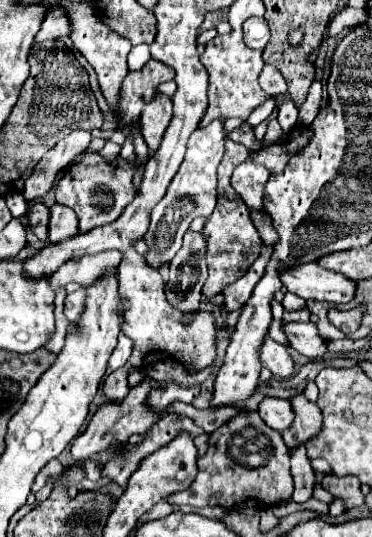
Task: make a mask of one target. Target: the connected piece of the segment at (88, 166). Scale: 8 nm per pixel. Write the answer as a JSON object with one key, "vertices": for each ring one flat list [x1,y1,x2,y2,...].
{"vertices":[[98,153,86,155,78,163,74,163,64,173,64,177,58,181,56,201,60,205,74,209,80,219,80,233,88,233,94,227,108,225,108,223,116,221,120,217,122,209,134,199,132,175,134,175,134,167,128,165,120,157,112,163,106,163,106,159]]}

